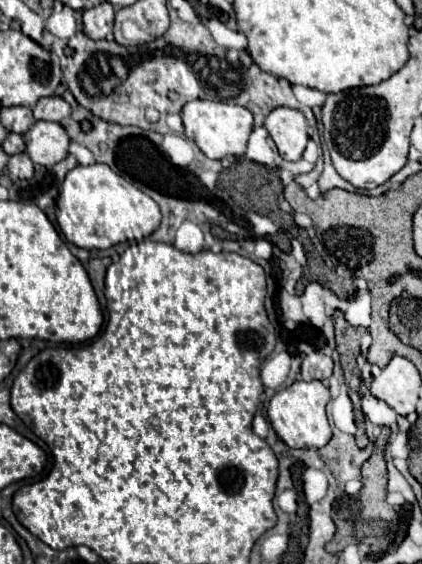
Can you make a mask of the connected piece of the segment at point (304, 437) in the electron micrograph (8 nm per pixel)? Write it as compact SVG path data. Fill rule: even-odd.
M295 381L293 385L277 391L267 407L269 421L281 441L285 441L291 449L307 449L307 447L323 447L331 439L331 427L325 417L325 405L329 401L329 389L321 381Z

